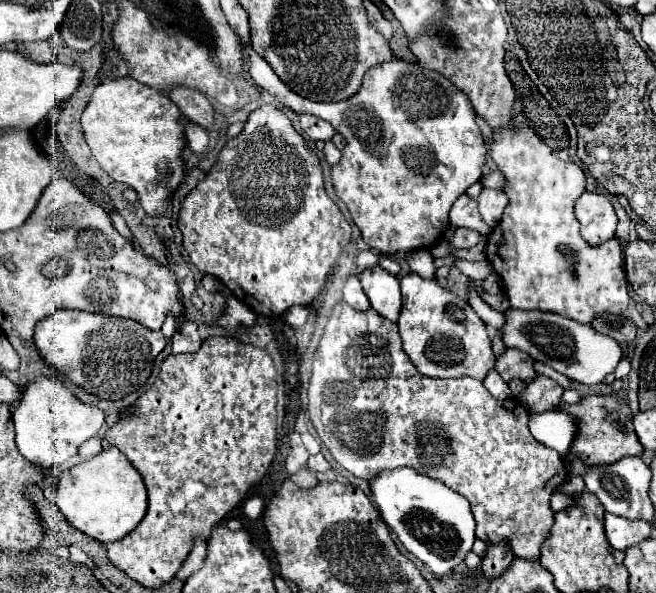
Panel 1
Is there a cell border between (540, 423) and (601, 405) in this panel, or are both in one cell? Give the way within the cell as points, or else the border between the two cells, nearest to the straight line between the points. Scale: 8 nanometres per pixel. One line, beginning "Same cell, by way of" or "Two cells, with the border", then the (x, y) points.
Two cells, with the border (552, 411), (564, 412), (576, 419), (577, 431), (574, 442), (568, 449), (568, 454)

